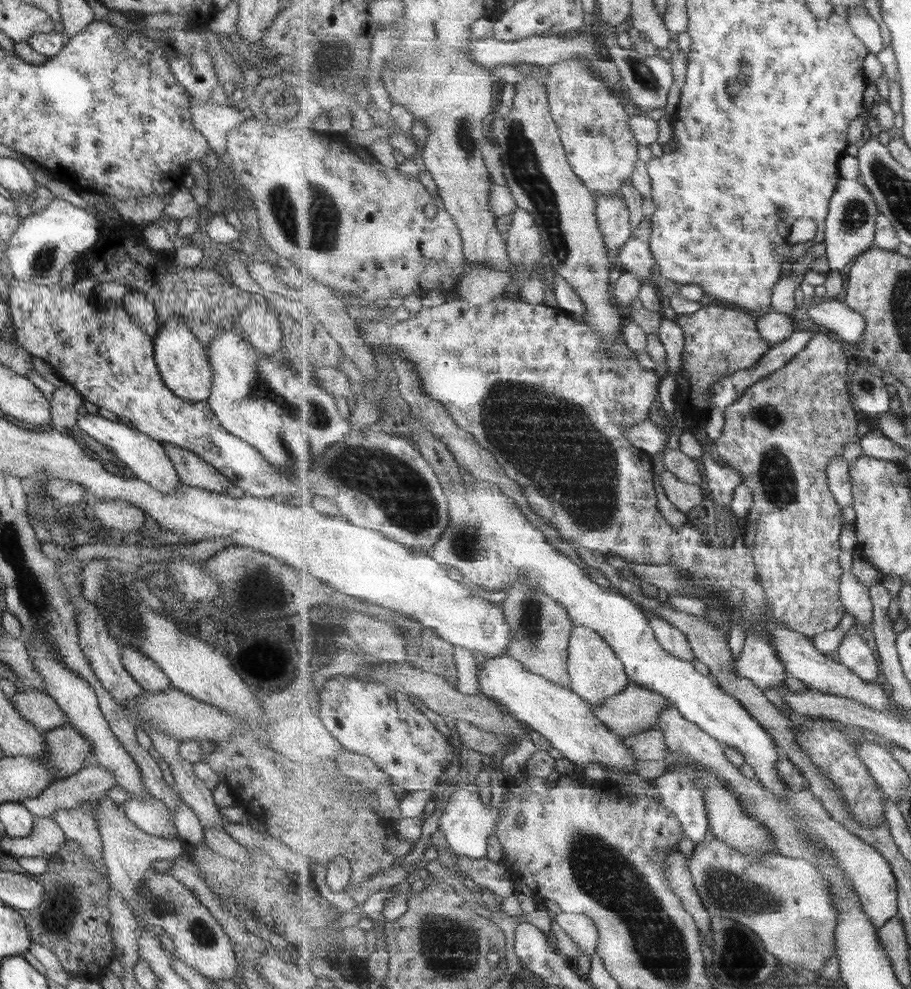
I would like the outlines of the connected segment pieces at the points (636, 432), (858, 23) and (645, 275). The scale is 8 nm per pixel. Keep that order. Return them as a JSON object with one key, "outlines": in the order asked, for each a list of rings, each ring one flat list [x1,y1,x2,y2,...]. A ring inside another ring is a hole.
{"outlines":[[[650,418,635,426,624,428,624,433,633,446,644,450,651,457,661,454,662,448,666,448,666,444,670,441,666,430]],[[865,6,851,7,849,17,847,17,853,32,860,38,871,53,877,54,885,48,883,36,881,36,881,26,867,12]],[[631,238,621,249,619,253,619,263,623,270,637,275,639,279,650,280,655,272,655,257,648,244,642,239]]]}

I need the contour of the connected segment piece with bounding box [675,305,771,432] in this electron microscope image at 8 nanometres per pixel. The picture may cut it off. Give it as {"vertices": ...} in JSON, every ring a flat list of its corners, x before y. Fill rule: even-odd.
{"vertices":[[707,305,691,314,677,315,676,323,683,330,683,352,681,367,675,376,675,403,690,422,687,431,690,432,694,422,704,420,705,413,711,409,710,390,715,382,738,370,755,366,769,353,771,347,761,338,757,319,759,315,749,311,716,305]]}

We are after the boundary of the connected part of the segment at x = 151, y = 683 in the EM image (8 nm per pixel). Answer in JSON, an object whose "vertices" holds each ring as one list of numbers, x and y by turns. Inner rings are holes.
{"vertices":[[121,644,120,651,124,669,144,693,161,693,171,688,165,673,138,650]]}

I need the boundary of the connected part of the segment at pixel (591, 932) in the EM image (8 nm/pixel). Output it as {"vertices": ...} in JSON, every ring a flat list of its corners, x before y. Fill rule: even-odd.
{"vertices":[[561,911,554,920,584,954,591,956,596,953,600,944,600,930,588,914]]}

